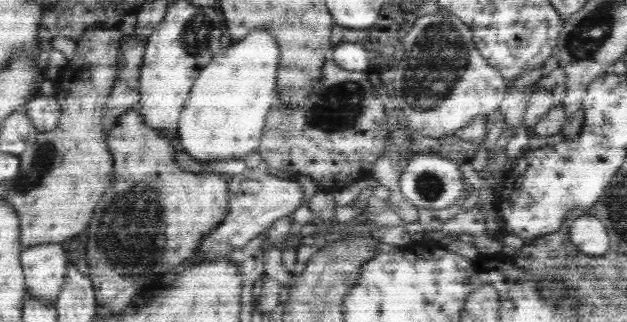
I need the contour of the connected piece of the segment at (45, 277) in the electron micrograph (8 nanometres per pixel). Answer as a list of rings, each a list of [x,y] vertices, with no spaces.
[[[36,245],[24,248],[20,263],[25,277],[26,291],[32,300],[54,303],[65,280],[68,253],[60,245]]]

